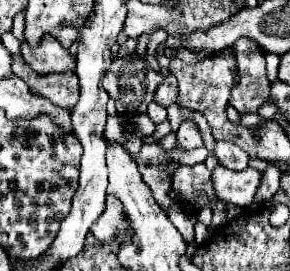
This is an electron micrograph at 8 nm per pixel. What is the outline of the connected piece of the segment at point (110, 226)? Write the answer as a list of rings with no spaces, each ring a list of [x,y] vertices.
[[[113,196],[107,198],[105,212],[91,226],[91,234],[99,242],[107,242],[109,238],[115,238],[115,240],[129,238],[129,230],[125,230],[125,212],[121,210],[121,202],[117,202],[117,198]]]

